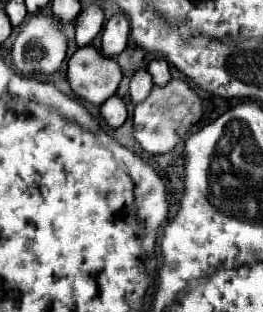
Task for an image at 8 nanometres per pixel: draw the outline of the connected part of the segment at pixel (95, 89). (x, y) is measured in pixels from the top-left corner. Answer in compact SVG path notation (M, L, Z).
M89 45L77 49L69 59L67 79L79 99L99 107L105 99L115 95L121 81L121 69L113 59Z

